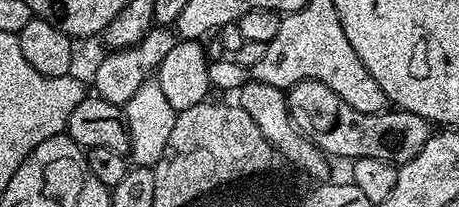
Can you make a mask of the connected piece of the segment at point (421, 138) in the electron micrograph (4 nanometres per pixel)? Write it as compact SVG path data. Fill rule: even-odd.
M299 82L285 94L287 111L291 114L291 122L324 154L335 158L368 158L369 160L385 160L401 167L431 138L432 123L426 122L408 110L388 108L380 114L357 112L333 88L320 82Z

